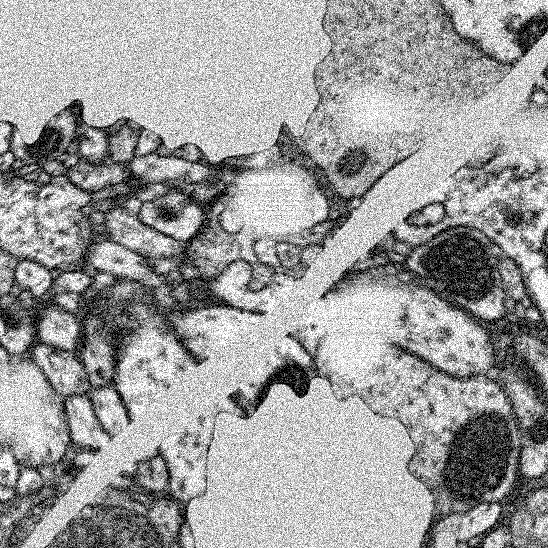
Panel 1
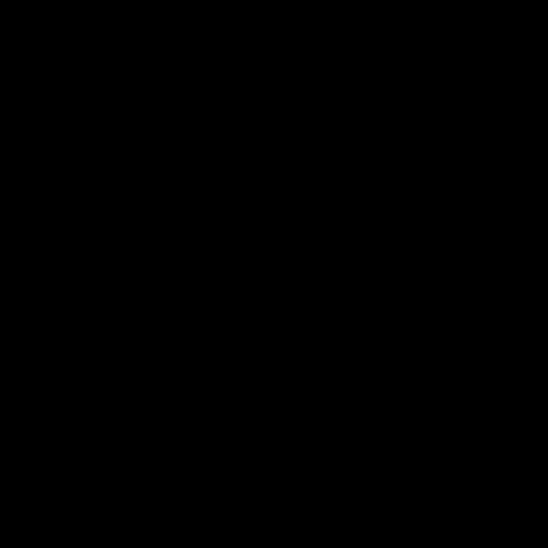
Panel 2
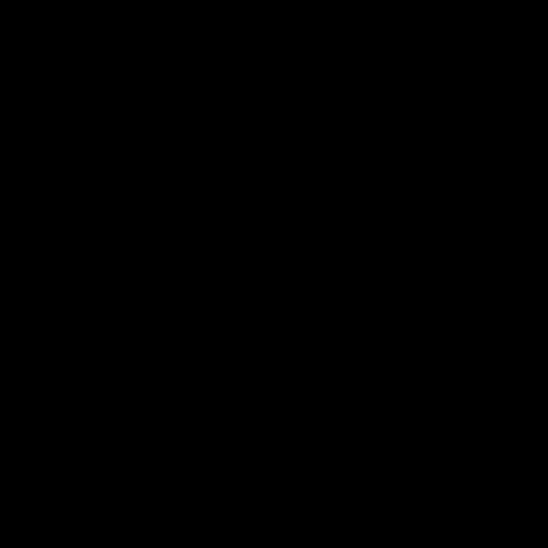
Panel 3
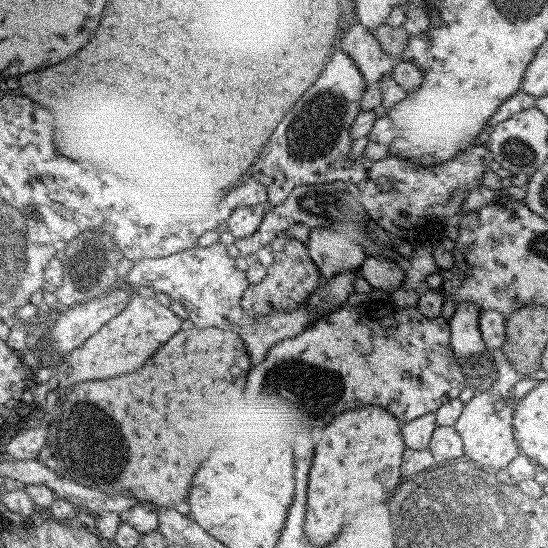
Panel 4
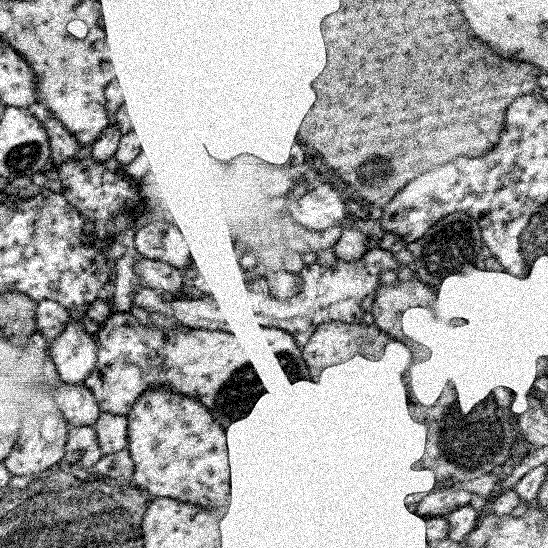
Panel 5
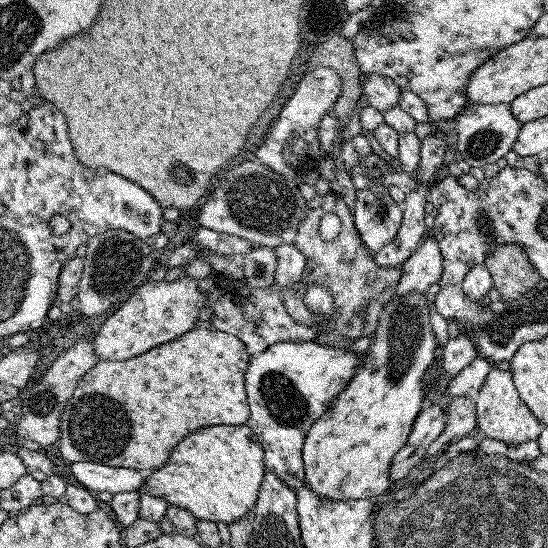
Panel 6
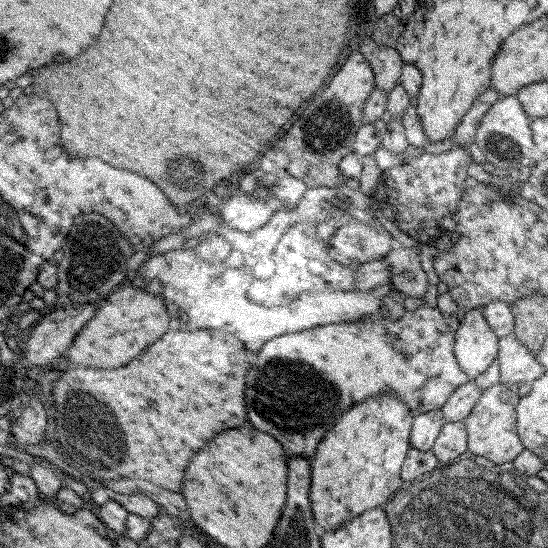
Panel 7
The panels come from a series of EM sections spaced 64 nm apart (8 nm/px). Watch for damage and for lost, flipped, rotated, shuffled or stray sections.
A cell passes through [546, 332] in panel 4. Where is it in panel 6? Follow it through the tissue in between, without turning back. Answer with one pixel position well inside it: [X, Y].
[511, 269]

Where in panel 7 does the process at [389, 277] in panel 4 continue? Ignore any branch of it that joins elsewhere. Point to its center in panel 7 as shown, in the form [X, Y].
[411, 281]

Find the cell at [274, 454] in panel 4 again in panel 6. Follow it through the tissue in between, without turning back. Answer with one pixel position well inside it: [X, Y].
[217, 472]

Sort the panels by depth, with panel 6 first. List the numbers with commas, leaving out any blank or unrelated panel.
6, 1, 5, 7, 4

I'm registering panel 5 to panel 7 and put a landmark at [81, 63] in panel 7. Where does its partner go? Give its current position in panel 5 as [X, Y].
[486, 61]

